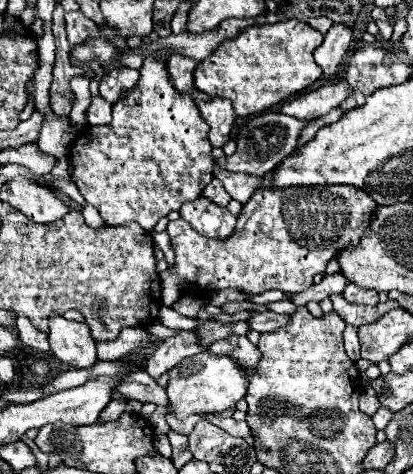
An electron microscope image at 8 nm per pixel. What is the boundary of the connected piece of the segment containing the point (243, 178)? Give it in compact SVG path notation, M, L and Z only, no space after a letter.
M214 166L212 174L216 178L220 178L220 182L224 184L226 192L238 200L238 202L244 202L246 198L250 198L250 194L260 188L262 180L256 178L256 176L248 176L248 174L228 174L228 170L220 170L220 166Z

